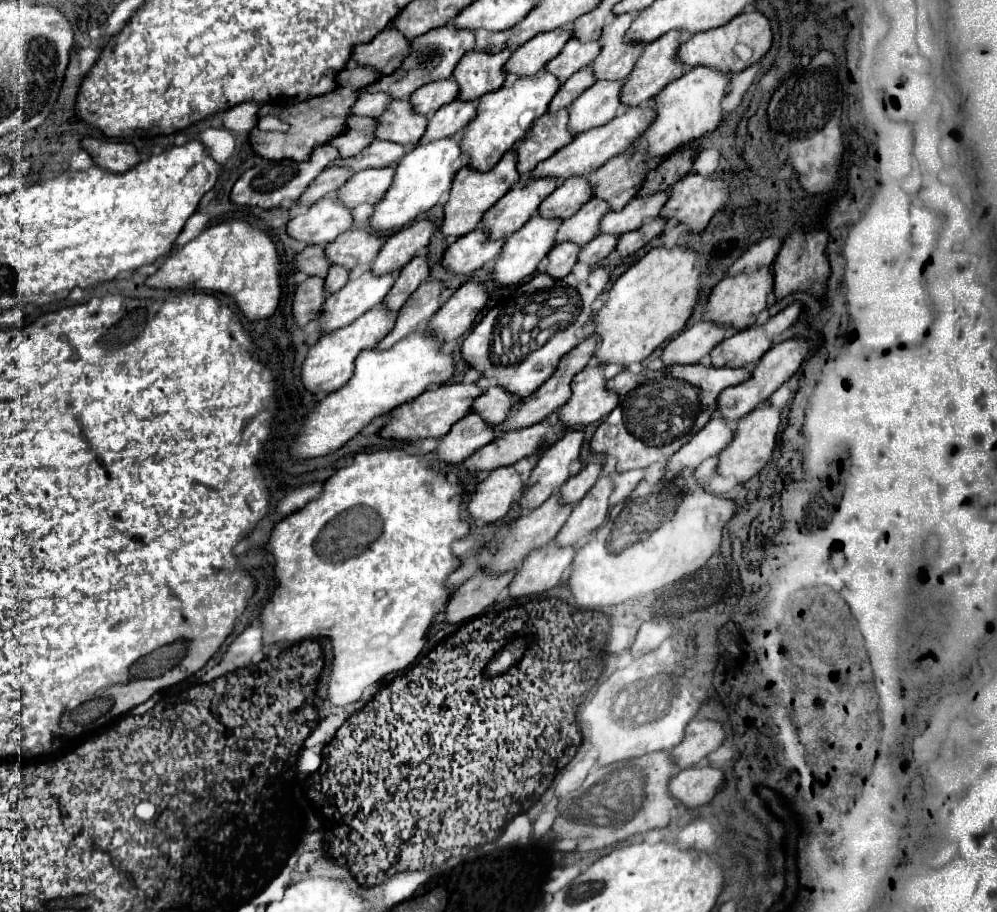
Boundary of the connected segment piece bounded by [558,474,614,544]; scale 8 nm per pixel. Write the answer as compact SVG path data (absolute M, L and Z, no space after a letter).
M600 476L598 482L590 488L590 492L574 506L570 518L558 532L558 540L562 544L578 544L584 540L584 536L592 530L596 530L606 514L608 514L608 498L614 490L612 476Z

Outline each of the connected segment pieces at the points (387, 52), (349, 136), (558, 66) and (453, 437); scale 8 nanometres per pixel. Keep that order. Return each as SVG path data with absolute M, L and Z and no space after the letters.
M394 26L382 30L370 44L360 44L354 50L354 64L378 68L382 74L392 74L410 54L410 40Z
M352 116L350 132L346 132L346 136L340 136L338 140L332 140L330 144L334 144L344 158L356 156L376 140L376 128L378 128L376 118Z
M568 40L566 48L546 64L548 72L554 72L558 80L566 82L574 72L578 72L582 66L590 64L598 52L600 52L600 42L580 42L580 40Z
M470 414L466 420L454 424L454 428L438 444L436 452L442 462L458 464L472 456L478 448L490 444L496 438L496 430L480 414Z

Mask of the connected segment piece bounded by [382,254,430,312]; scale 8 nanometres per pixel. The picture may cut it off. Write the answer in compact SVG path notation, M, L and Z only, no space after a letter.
M420 254L414 260L410 260L402 270L400 276L394 284L394 288L390 290L388 300L384 300L382 304L388 306L390 310L398 312L402 308L402 304L412 296L412 292L418 288L418 284L422 280L426 280L430 274L430 260L428 254Z

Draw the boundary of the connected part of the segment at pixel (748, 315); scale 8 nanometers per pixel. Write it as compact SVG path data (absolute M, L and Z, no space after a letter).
M760 268L754 270L750 274L734 274L734 276L726 276L724 280L720 280L708 298L708 320L716 322L716 324L730 324L736 330L748 328L756 324L756 318L762 310L768 308L768 294L772 292L772 272L770 268Z

